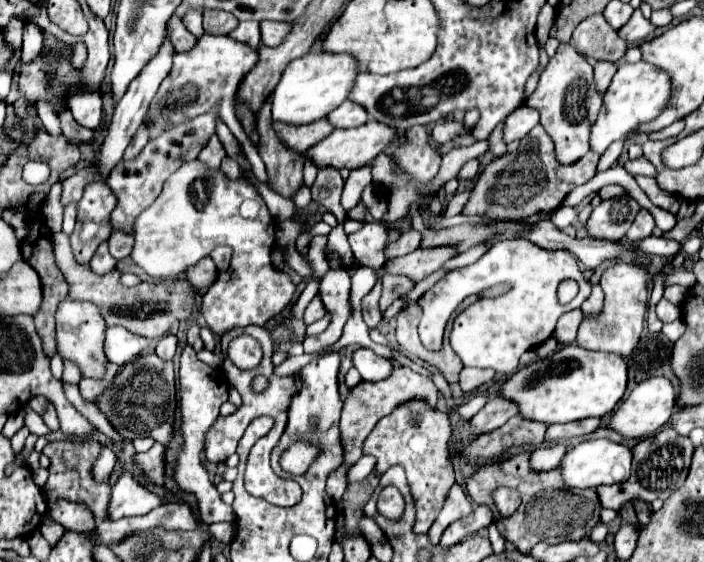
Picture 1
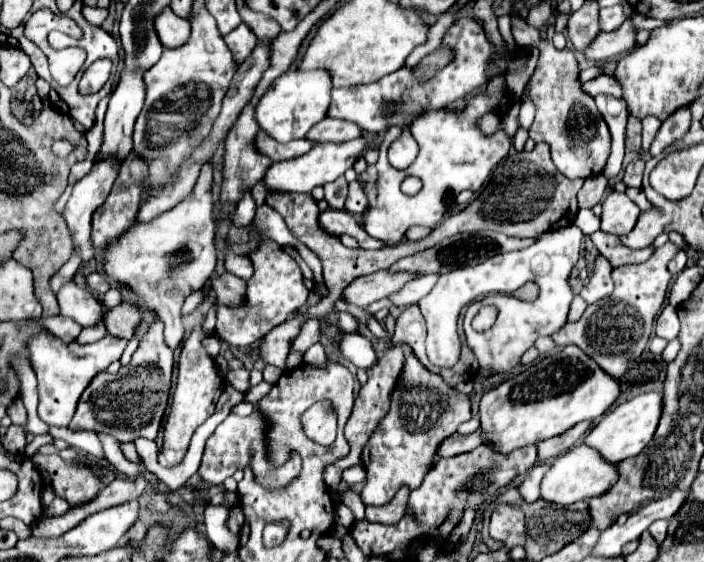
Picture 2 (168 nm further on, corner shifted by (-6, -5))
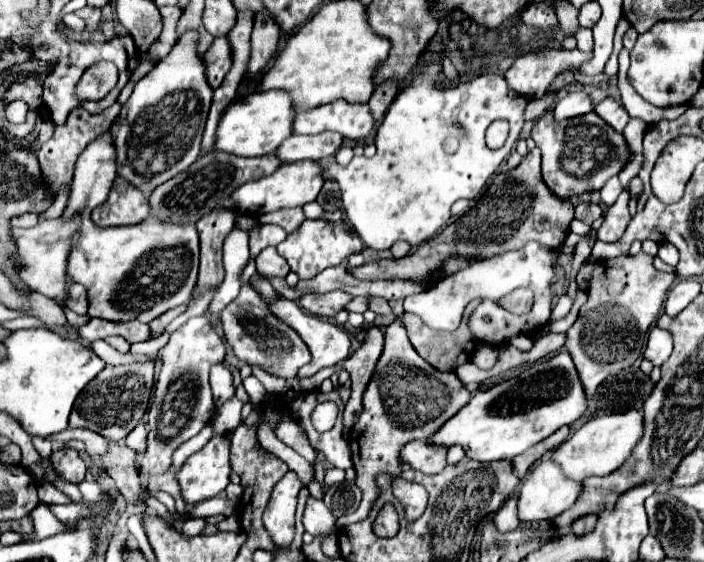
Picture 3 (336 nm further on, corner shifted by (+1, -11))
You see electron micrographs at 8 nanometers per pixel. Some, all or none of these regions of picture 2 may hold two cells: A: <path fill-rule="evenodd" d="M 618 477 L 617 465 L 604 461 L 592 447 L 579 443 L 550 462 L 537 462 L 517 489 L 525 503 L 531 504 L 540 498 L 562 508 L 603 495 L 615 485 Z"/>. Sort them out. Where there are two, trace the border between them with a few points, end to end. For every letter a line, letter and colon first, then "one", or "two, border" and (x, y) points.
A: two, border (550, 462), (539, 484), (539, 497)

